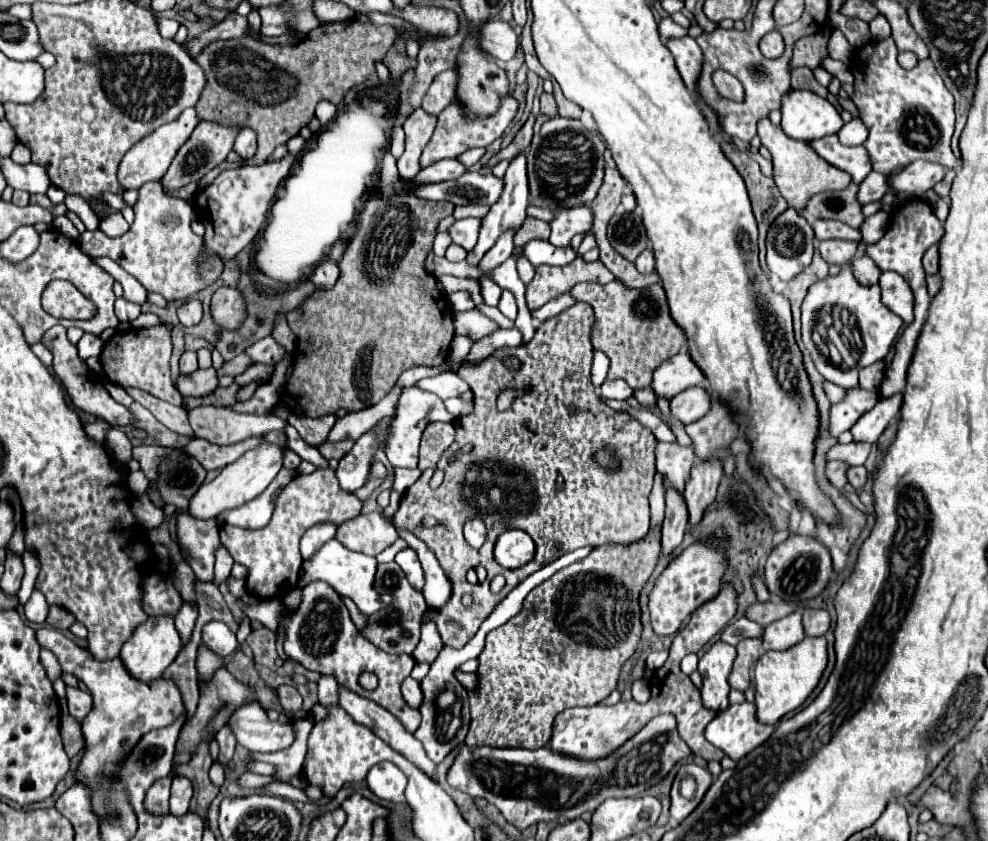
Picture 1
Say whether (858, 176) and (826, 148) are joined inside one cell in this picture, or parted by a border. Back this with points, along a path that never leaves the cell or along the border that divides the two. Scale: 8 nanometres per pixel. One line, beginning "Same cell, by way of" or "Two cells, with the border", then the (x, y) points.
Same cell, by way of (858, 175), (839, 161)

